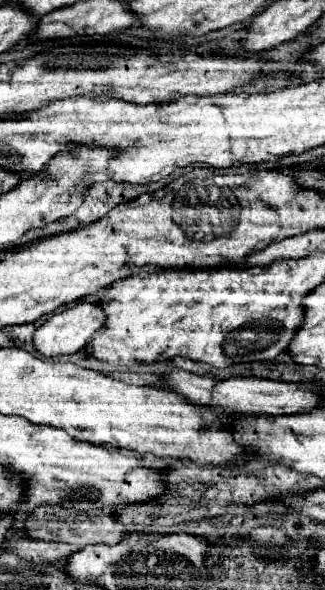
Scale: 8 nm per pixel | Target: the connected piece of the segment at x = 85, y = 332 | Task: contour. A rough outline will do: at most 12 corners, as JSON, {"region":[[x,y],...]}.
{"region":[[98,303],[52,315],[34,333],[44,357],[76,353],[104,325]]}

